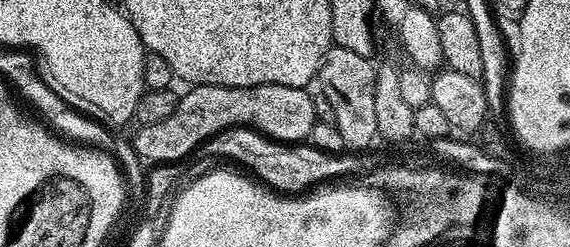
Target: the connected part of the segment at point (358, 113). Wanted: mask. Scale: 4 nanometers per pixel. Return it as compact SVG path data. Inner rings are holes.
M331 46L331 48L326 51L316 76L318 86L320 85L320 89L330 107L332 113L332 116L330 116L331 120L340 131L345 148L350 151L369 150L370 148L368 147L372 141L374 139L377 140L378 137L374 95L374 83L377 72L375 66L372 64L373 62L370 59L360 57L359 54L354 53L352 50Z

